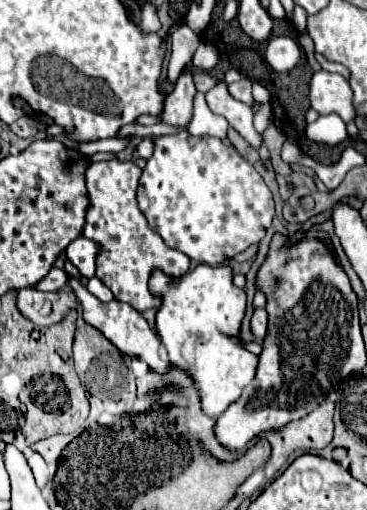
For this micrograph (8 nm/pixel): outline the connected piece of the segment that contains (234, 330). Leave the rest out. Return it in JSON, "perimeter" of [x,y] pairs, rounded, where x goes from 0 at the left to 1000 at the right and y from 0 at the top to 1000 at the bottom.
{"perimeter":[[[542,518],[488,545],[411,529],[406,569],[439,588],[422,616],[422,651],[455,686],[466,718],[510,729],[542,769],[548,808],[597,820],[635,792],[662,761],[695,745],[706,698],[684,694],[657,667],[673,576],[635,557],[635,529],[619,518]]]}

